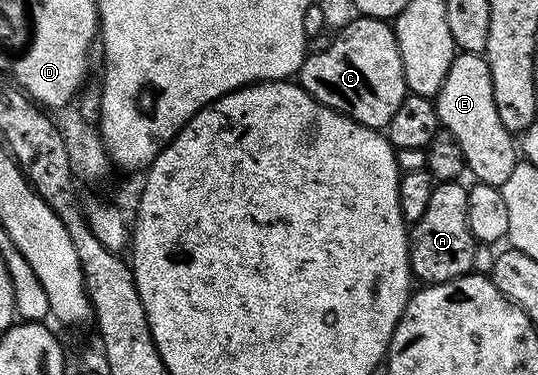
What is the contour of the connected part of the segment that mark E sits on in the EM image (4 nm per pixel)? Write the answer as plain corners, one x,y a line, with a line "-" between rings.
458,52
451,71
447,71
447,79
443,79
443,87
437,92
435,104
444,132
455,135
459,147
463,147
468,172
473,172
483,185
500,187
507,182
519,160
519,145
514,134
503,127
499,111
495,111
491,67
482,54

